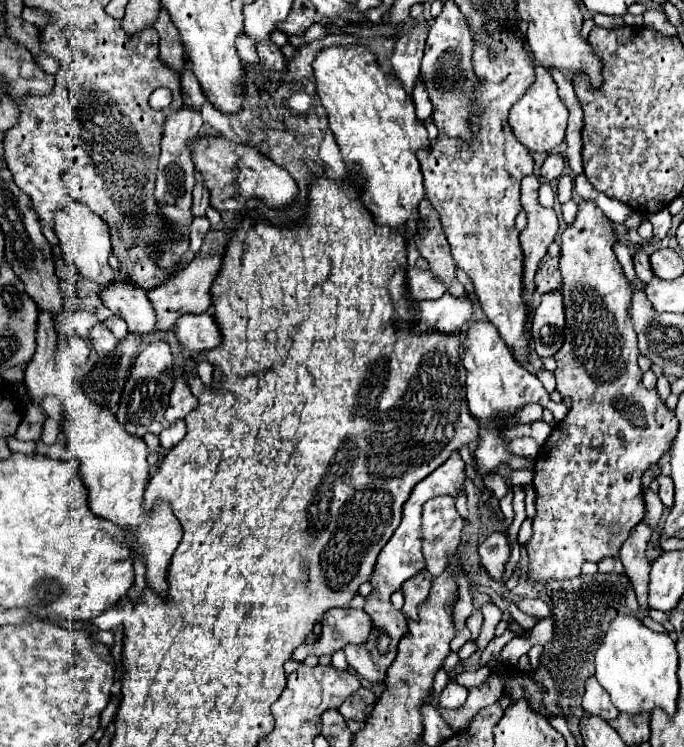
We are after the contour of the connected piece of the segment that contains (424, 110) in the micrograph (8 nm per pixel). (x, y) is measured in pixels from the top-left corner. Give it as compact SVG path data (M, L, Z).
M418 80L418 84L416 84L416 88L414 88L412 102L414 102L414 108L416 108L418 120L420 120L420 122L426 122L426 118L432 114L432 104L430 104L428 94L426 94L424 86L420 84L420 80Z

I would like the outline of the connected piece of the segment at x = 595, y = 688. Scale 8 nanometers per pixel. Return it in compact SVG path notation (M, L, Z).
M594 676L586 680L586 692L584 692L584 698L582 698L582 708L588 714L604 718L606 722L614 720L620 714L616 710L616 706L610 702L608 692L604 692L604 688L598 684L598 680Z

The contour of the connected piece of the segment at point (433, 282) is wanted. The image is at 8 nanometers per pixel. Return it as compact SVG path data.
M416 266L406 270L406 288L408 288L408 298L412 302L436 300L446 292L444 284L436 280L430 270L420 270Z

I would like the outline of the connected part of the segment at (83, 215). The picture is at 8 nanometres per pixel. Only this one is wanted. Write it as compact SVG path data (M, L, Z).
M72 202L66 210L56 214L54 220L54 232L60 238L60 246L64 252L64 260L66 262L74 262L78 272L92 280L96 286L106 288L108 284L116 282L114 270L108 264L108 256L112 254L112 246L110 246L110 234L108 234L108 226L104 224L104 220L100 220L98 216L94 216L88 208L80 206L78 202Z

